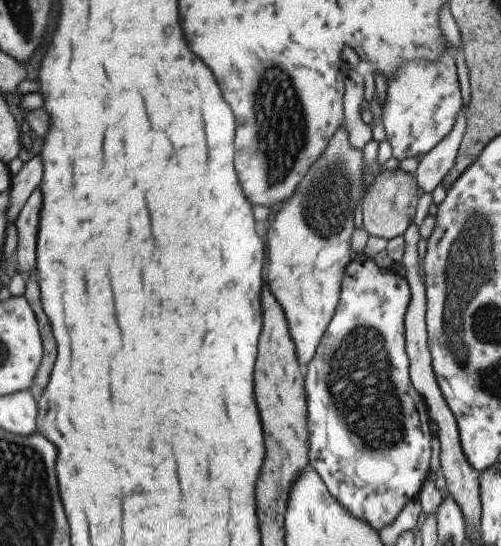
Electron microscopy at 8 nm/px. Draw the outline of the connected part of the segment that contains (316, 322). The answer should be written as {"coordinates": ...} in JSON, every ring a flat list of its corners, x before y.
{"coordinates":[[343,122,276,214,270,215,269,206,251,206,257,224,265,219,270,222,266,231,267,269,263,279,283,310,299,366,305,366,315,353,338,302,340,283,350,261,353,213,365,186,363,167,361,148,349,146]]}

